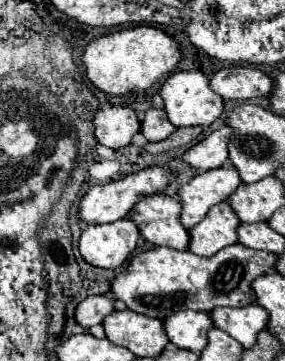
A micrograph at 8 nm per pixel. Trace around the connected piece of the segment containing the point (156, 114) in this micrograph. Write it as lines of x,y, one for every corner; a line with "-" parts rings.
149,108
141,120
141,134
149,140
149,142
161,142
165,140
171,132
175,130
175,126
167,120
163,110
157,108

